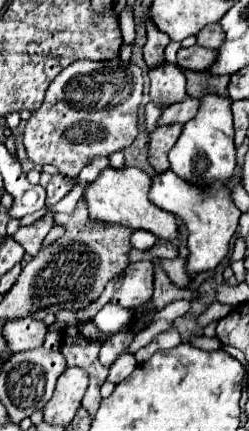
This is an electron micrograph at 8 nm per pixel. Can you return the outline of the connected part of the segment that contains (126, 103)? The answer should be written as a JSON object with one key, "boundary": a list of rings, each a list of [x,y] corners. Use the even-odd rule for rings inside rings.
{"boundary":[[[114,58],[110,62],[74,62],[60,72],[58,78],[46,90],[44,104],[32,112],[30,120],[24,128],[24,146],[28,158],[34,164],[52,164],[66,176],[78,176],[84,164],[90,162],[92,156],[108,156],[114,150],[122,150],[132,144],[136,138],[136,120],[138,106],[142,102],[142,70],[134,64],[124,64]]]}

